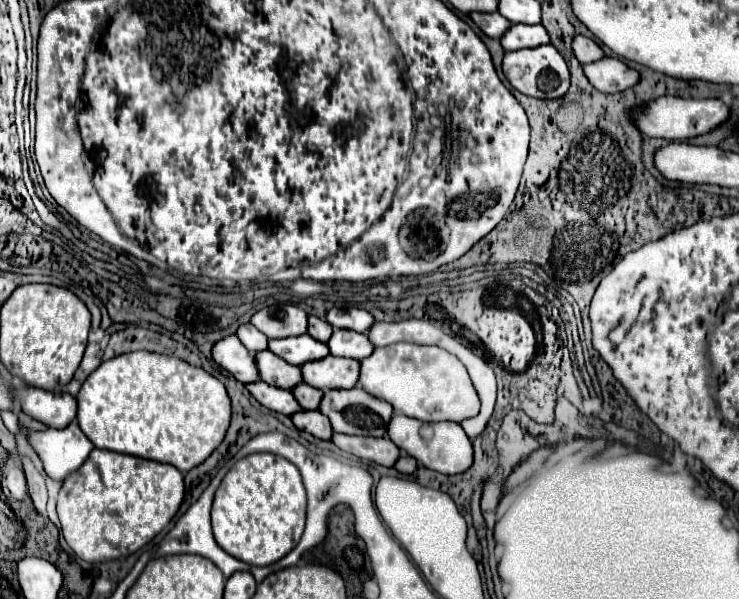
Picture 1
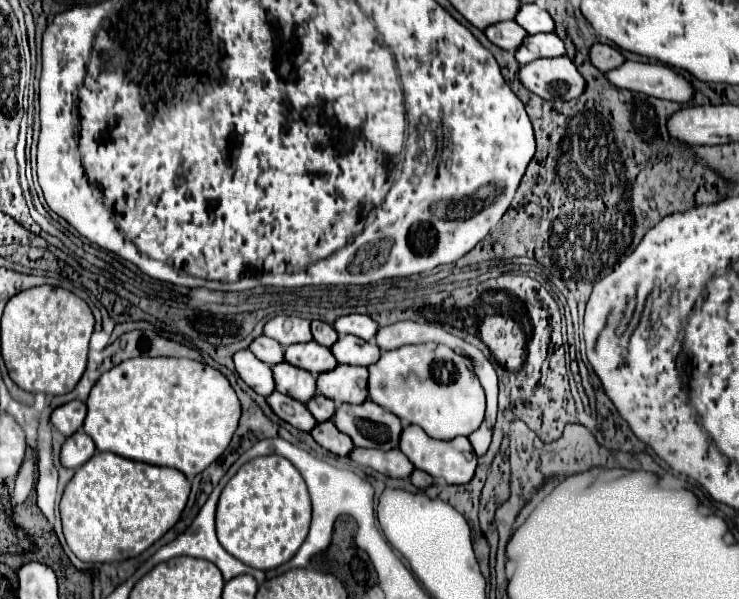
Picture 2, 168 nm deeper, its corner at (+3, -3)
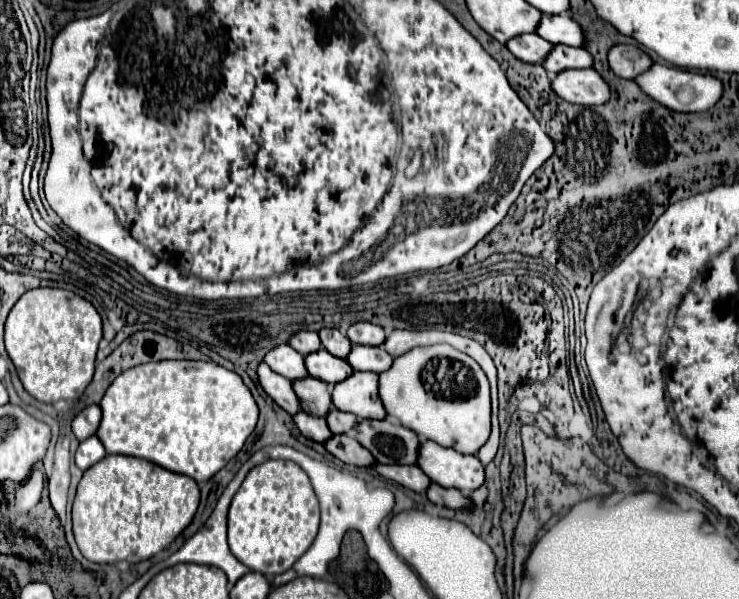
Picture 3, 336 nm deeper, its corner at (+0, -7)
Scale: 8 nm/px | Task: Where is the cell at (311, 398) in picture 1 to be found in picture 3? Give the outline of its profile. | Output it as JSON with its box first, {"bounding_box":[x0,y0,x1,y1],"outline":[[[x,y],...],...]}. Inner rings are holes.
{"bounding_box":[327,408,357,434],"outline":[[[331,408],[329,414],[327,414],[327,424],[329,424],[329,430],[333,434],[347,434],[357,424],[357,418],[353,414],[347,414],[347,412],[341,412],[337,408]]]}

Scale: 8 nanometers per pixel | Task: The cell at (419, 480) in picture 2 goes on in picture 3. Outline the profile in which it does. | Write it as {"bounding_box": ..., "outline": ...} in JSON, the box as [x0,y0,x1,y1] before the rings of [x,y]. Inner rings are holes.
{"bounding_box":[427,484,469,508],"outline":[[[431,484],[427,488],[427,498],[433,504],[441,504],[441,506],[449,506],[449,508],[463,508],[469,506],[469,500],[465,494],[461,494],[455,488],[443,488],[439,484]]]}

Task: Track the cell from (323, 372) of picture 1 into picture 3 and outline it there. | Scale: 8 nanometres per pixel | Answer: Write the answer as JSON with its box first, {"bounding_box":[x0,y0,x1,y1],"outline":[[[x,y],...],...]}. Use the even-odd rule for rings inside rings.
{"bounding_box":[333,372,385,418],"outline":[[[353,372],[333,386],[333,404],[337,410],[351,412],[357,418],[385,418],[385,408],[377,396],[375,372]]]}

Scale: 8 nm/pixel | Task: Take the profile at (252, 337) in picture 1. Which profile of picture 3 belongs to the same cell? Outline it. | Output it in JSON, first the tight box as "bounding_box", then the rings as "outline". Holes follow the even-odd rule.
{"bounding_box":[265,344,307,380],"outline":[[[279,344],[273,350],[269,350],[265,354],[265,362],[269,364],[269,368],[281,376],[285,376],[287,380],[297,380],[307,376],[305,364],[303,364],[303,356],[297,354],[289,344]]]}

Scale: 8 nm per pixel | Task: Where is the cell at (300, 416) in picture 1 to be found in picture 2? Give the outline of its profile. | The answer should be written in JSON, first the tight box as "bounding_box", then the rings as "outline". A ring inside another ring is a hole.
{"bounding_box":[310,420,354,456],"outline":[[[330,420],[318,424],[310,434],[312,434],[312,438],[314,438],[322,448],[326,448],[328,452],[332,452],[332,454],[336,454],[336,456],[348,456],[350,450],[354,448],[352,438],[346,436],[346,434],[342,434],[342,432],[334,426],[334,422],[330,422]]]}

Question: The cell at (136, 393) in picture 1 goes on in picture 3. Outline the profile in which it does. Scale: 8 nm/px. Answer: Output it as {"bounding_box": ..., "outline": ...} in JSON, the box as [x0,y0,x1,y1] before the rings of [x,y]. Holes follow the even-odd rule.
{"bounding_box":[97,360,259,482],"outline":[[[161,360],[129,368],[113,380],[99,406],[103,410],[103,418],[97,438],[103,442],[107,454],[143,458],[171,472],[191,476],[197,482],[209,480],[241,450],[259,416],[259,408],[251,392],[235,372],[215,362],[195,360]]]}

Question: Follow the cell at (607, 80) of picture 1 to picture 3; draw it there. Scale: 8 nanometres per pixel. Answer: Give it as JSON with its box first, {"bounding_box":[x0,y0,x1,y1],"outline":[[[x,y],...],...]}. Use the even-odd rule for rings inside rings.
{"bounding_box":[633,64,723,112],"outline":[[[653,64],[647,72],[635,76],[633,80],[647,96],[651,96],[659,104],[663,104],[675,112],[703,112],[703,110],[711,108],[721,98],[721,92],[723,92],[721,82],[717,78],[713,78],[711,74],[697,74],[697,72],[689,72],[689,70],[669,68],[663,64]]]}

